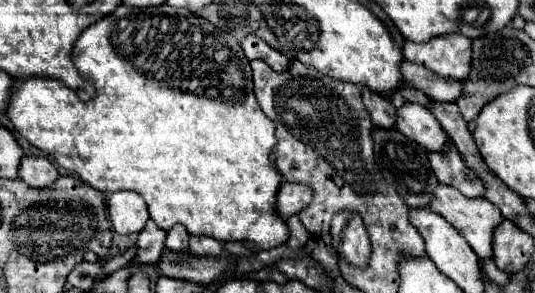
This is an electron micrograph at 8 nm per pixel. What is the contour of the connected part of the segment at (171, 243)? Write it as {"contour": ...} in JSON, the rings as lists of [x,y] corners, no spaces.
{"contour":[[[175,224],[167,232],[167,240],[165,240],[167,250],[171,250],[171,252],[187,252],[187,244],[189,244],[189,232],[181,224]]]}

